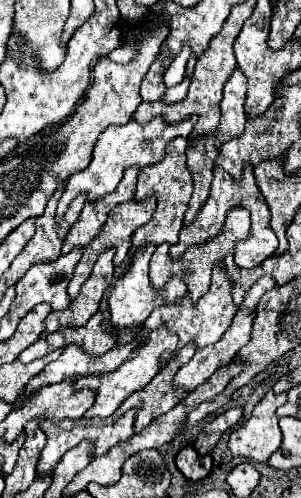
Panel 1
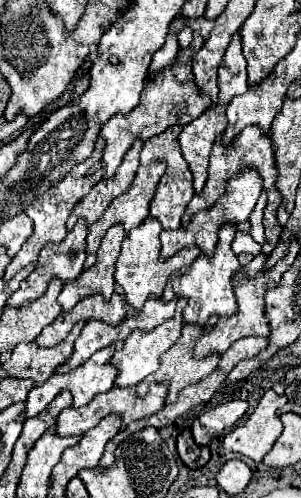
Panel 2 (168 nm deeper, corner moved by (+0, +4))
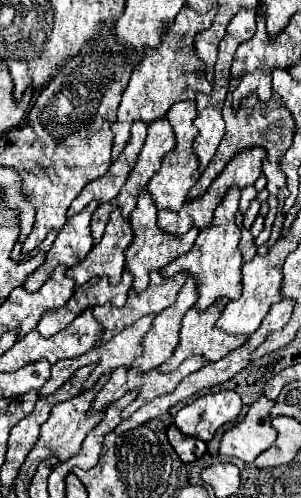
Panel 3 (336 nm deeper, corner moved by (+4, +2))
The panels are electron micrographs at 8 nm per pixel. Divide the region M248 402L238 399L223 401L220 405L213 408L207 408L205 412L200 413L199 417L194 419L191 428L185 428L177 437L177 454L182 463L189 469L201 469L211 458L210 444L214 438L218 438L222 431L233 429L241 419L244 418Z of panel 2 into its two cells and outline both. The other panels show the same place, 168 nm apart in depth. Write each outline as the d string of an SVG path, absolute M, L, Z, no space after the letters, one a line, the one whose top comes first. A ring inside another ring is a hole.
M238 399L223 401L220 405L207 408L194 419L191 430L194 442L200 446L210 446L222 431L233 429L244 418L248 402Z
M185 428L177 437L177 454L189 469L201 469L210 461L211 448L196 444L191 428Z

